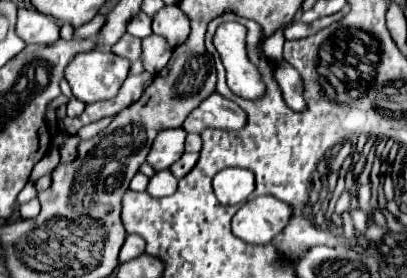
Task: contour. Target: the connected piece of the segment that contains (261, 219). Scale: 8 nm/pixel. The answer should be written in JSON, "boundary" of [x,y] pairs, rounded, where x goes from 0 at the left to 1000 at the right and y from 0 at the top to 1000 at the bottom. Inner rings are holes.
{"boundary":[[[681,712],[607,719],[568,791],[572,842],[612,878],[661,878],[710,806],[715,748]]]}

